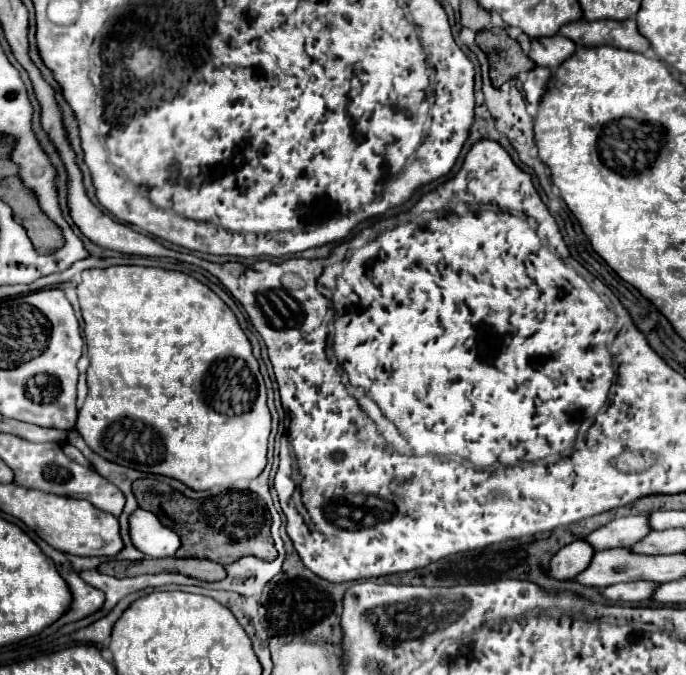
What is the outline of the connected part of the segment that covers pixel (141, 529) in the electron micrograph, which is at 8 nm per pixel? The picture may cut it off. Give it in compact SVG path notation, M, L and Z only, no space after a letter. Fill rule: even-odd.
M137 509L129 515L131 543L147 557L173 557L181 541L177 533L165 527L155 513Z

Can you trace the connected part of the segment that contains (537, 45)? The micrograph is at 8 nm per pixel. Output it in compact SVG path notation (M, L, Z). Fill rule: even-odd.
M563 35L553 37L541 37L531 39L531 51L529 57L543 67L559 67L565 59L569 59L575 53L575 43L571 39L565 39Z

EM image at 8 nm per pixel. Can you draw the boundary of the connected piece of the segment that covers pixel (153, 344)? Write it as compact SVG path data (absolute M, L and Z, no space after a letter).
M115 265L107 269L83 271L79 279L81 281L77 283L77 297L85 319L85 341L89 357L89 367L87 367L89 393L83 409L79 411L75 429L83 435L85 443L97 455L113 463L133 467L143 473L173 477L195 491L207 491L211 487L229 485L239 479L255 479L267 463L265 455L267 455L267 437L271 431L271 415L267 409L267 389L263 375L259 373L259 363L251 353L251 343L243 333L243 329L239 327L235 313L207 285L179 271L165 271L165 269L137 267L137 265Z

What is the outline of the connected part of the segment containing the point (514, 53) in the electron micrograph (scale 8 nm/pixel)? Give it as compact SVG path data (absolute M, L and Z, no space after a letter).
M489 27L485 31L477 31L475 41L487 53L491 65L491 81L495 87L501 87L519 71L531 71L535 67L519 43L511 39L503 29Z

